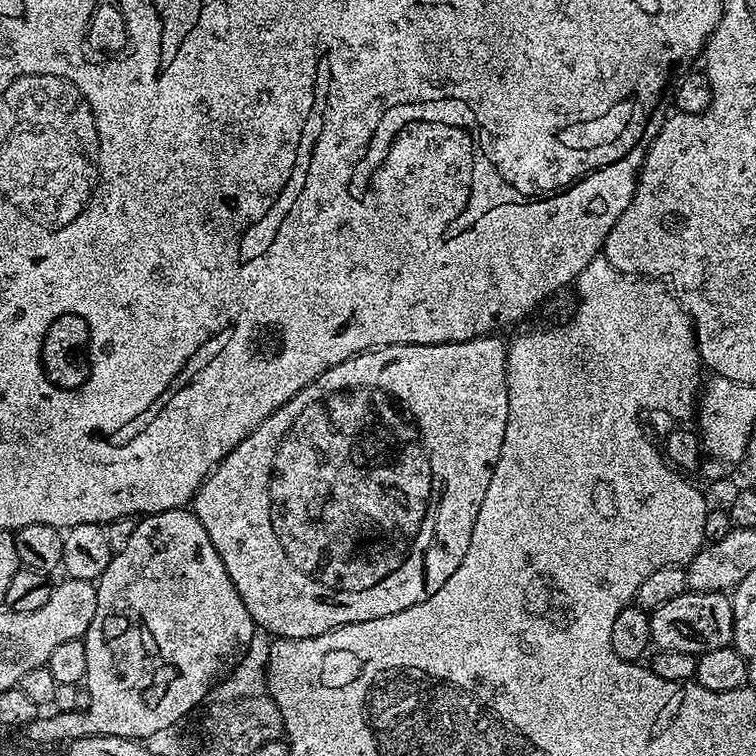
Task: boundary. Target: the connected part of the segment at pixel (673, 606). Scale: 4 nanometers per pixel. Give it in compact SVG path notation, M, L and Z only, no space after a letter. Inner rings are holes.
M687 591L666 606L658 606L650 614L650 634L659 650L678 650L698 657L706 650L729 647L734 634L734 610L731 595L722 592Z

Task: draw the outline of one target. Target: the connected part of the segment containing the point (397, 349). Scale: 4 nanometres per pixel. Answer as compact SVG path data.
M496 334L487 336L475 336L466 342L454 342L453 344L391 344L385 348L373 348L367 352L360 352L354 358L346 362L338 362L330 370L326 370L310 386L306 386L290 402L283 404L262 426L258 426L252 431L239 446L218 465L204 480L202 487L196 491L196 498L192 501L190 508L195 512L198 522L206 526L206 534L210 534L210 542L214 542L214 550L218 550L218 558L226 566L226 574L234 582L242 602L246 602L246 610L250 610L252 621L257 629L273 632L273 637L281 640L301 640L302 638L314 638L318 634L326 634L335 628L341 628L347 624L357 624L358 622L370 622L374 618L386 618L386 614L398 614L410 606L418 606L426 597L438 594L442 586L462 566L462 558L466 558L466 550L470 546L470 534L474 534L474 522L478 522L478 510L482 510L482 498L486 498L486 490L490 486L490 478L494 474L494 466L502 454L502 442L506 438L506 422L508 421L508 375L506 366L508 365L508 344L500 341L501 337Z

